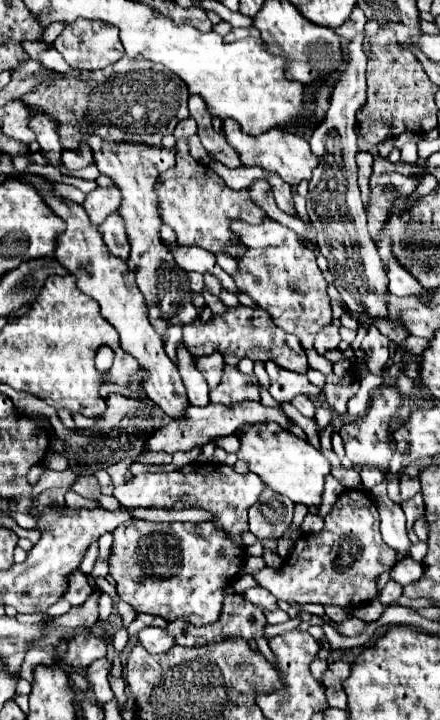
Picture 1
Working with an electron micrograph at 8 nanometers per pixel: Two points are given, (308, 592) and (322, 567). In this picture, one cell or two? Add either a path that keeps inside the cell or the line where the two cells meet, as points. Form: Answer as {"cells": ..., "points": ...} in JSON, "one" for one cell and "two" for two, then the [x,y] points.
{"cells":"one","points":[[305,576]]}

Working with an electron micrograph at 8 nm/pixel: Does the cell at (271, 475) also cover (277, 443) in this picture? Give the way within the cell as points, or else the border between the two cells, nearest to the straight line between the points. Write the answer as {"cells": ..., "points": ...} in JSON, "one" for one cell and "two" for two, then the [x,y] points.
{"cells":"one","points":[[267,458]]}

